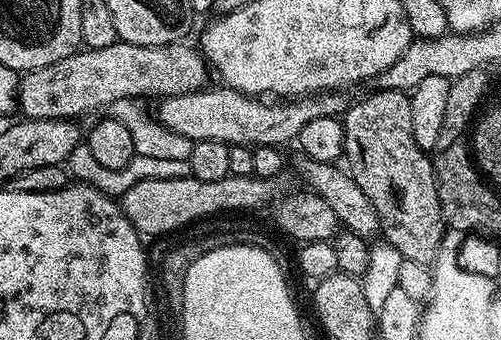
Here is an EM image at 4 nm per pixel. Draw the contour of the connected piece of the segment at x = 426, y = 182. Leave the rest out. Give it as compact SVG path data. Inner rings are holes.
M378 88L371 96L358 100L349 105L344 113L346 143L344 145L344 164L350 177L360 186L360 190L369 192L372 206L376 206L378 223L383 229L387 228L385 243L396 246L402 259L433 265L438 257L438 248L444 235L444 217L438 187L434 177L434 165L431 157L416 142L410 133L412 130L412 106L410 97L405 92L397 92L391 88Z

